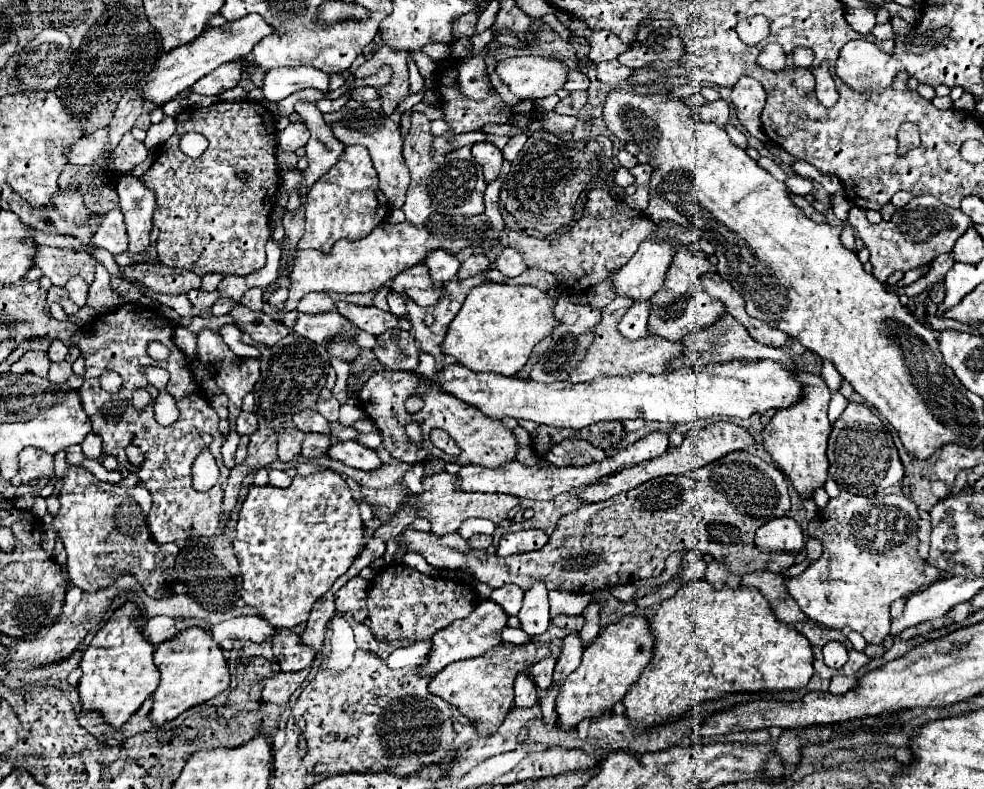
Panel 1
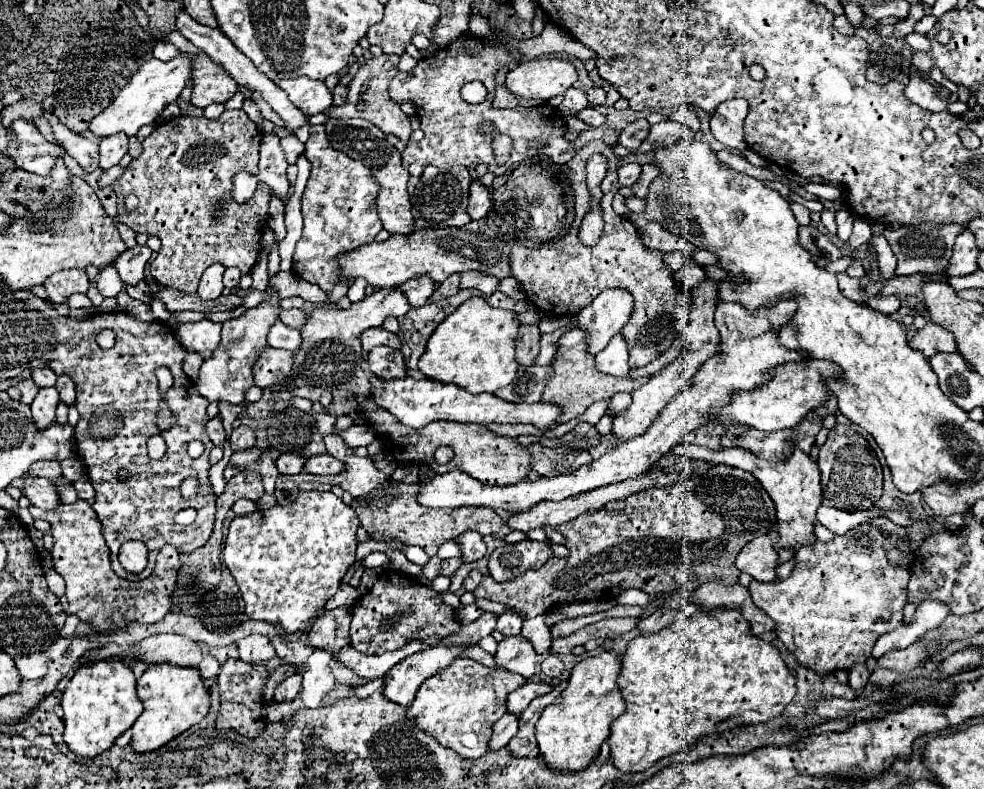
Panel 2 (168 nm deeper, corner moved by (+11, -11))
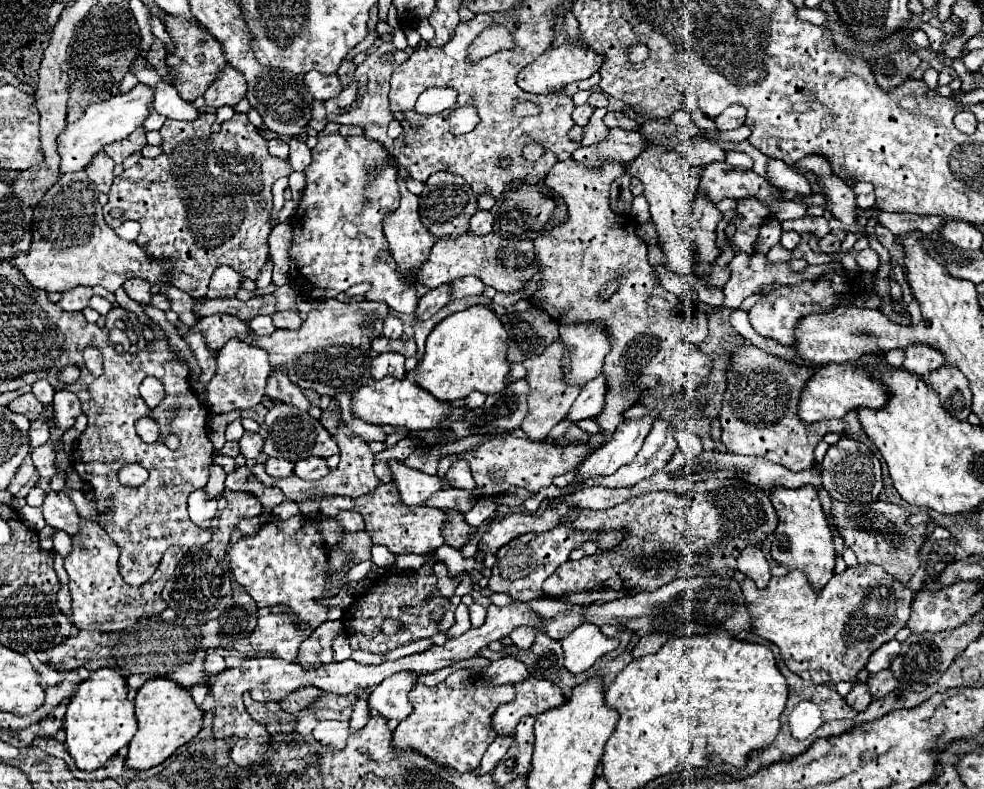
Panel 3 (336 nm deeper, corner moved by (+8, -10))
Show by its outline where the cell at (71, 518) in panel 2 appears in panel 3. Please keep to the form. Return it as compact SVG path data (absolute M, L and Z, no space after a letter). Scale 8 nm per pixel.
M81 519L81 533L71 537L73 553L65 559L65 569L69 573L69 591L73 599L71 621L77 629L99 629L99 631L121 631L137 623L139 617L161 613L167 603L161 599L161 591L167 579L173 575L179 559L183 557L179 547L171 547L161 559L151 583L139 587L127 585L117 569L119 547L109 539L105 529L99 523Z

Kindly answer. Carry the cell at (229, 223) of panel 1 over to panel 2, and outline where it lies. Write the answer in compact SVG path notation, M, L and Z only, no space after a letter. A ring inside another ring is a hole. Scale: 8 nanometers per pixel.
M224 110L218 120L208 120L204 116L178 116L174 120L162 122L154 132L142 142L144 152L140 158L132 160L126 172L112 184L118 196L118 218L134 232L146 232L150 236L158 236L162 240L162 248L158 256L150 264L152 278L162 286L172 286L182 292L196 292L202 272L210 264L222 264L226 268L234 266L242 274L248 274L258 260L260 254L260 234L266 226L268 214L268 200L272 196L266 184L258 184L254 196L244 202L236 204L230 198L230 178L236 172L258 172L258 146L262 140L260 128L248 118L244 110ZM134 194L138 198L138 208L128 212L126 210L126 196Z

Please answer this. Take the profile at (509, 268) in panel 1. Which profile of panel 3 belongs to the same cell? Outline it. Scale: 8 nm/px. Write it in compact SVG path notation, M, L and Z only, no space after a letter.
M463 277L463 279L453 279L451 283L451 299L463 299L469 295L481 295L485 285L477 277Z

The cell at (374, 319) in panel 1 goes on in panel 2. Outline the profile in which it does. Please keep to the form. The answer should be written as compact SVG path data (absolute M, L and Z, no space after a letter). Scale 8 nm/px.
M378 326L378 328L368 328L366 332L362 332L360 342L362 342L364 354L368 354L374 346L382 346L382 344L384 344L384 346L400 348L400 344L402 344L402 340L400 340L396 334L392 334L392 332L388 332L388 330L384 330L382 326Z

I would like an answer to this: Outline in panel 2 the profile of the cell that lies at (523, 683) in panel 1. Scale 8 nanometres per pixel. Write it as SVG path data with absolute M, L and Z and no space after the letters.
M506 712L496 724L494 724L494 734L490 738L490 748L492 750L498 750L502 746L508 744L508 740L518 732L518 716L516 714L510 714Z

